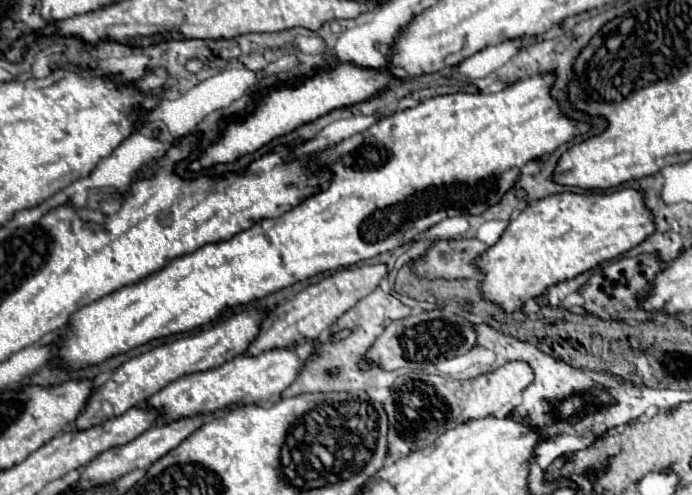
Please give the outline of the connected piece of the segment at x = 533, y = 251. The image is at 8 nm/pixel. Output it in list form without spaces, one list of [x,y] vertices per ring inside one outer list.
[[[622,188],[610,194],[560,192],[546,196],[530,202],[520,216],[512,218],[502,238],[478,258],[484,274],[482,292],[490,302],[514,312],[552,284],[570,280],[636,248],[652,232],[654,216],[640,190]]]

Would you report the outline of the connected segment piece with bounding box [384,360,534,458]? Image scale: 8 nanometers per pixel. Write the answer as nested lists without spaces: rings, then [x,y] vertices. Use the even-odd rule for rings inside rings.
[[[524,360],[508,362],[492,370],[490,374],[480,374],[470,380],[452,380],[424,372],[410,372],[398,376],[398,380],[390,386],[384,398],[384,406],[390,418],[390,456],[406,456],[410,454],[410,450],[430,446],[430,442],[434,442],[438,434],[470,418],[508,414],[512,406],[522,402],[522,392],[528,384],[532,384],[532,380],[534,372]]]

